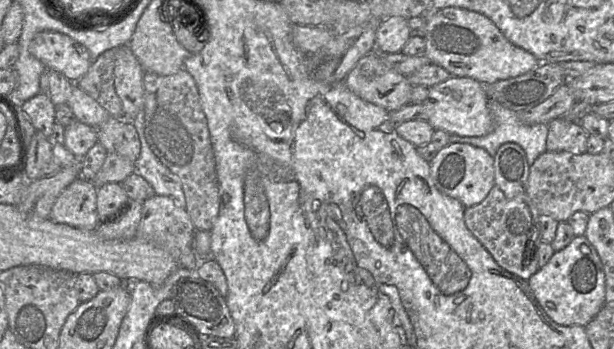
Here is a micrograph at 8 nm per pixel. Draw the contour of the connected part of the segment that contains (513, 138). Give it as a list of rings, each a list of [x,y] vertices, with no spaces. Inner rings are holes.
[[[489,100],[493,130],[484,136],[460,136],[450,134],[450,143],[467,143],[482,147],[493,157],[499,147],[507,142],[518,143],[525,151],[531,166],[539,155],[547,150],[548,124],[524,124],[518,112],[495,100]]]

